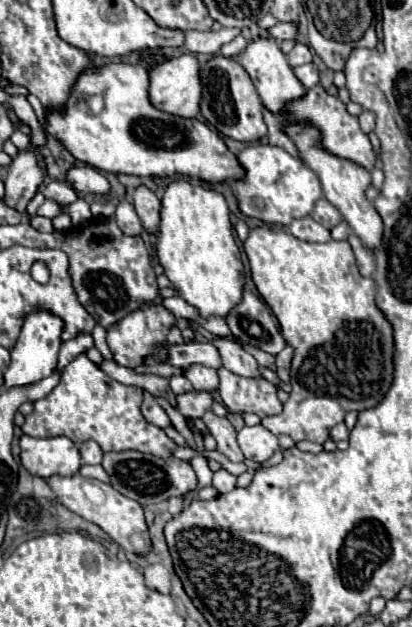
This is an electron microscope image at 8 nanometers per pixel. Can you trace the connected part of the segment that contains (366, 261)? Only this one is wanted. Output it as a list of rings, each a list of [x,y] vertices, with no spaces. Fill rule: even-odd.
[[[349,235],[349,243],[353,247],[353,253],[357,257],[357,267],[359,267],[359,273],[363,277],[371,277],[371,273],[375,271],[375,257],[373,253],[361,243],[361,239],[357,235]]]

